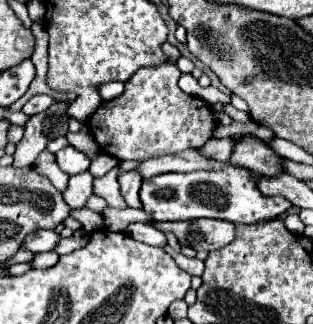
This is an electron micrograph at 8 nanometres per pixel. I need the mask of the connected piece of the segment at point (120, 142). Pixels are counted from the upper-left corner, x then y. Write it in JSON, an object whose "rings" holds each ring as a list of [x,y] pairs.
{"rings":[[[173,63],[145,67],[125,83],[123,95],[105,101],[87,123],[101,151],[117,157],[119,161],[143,161],[149,157],[203,147],[205,141],[213,139],[217,121],[211,107],[203,99],[181,91],[177,85],[179,77],[181,71]]]}

